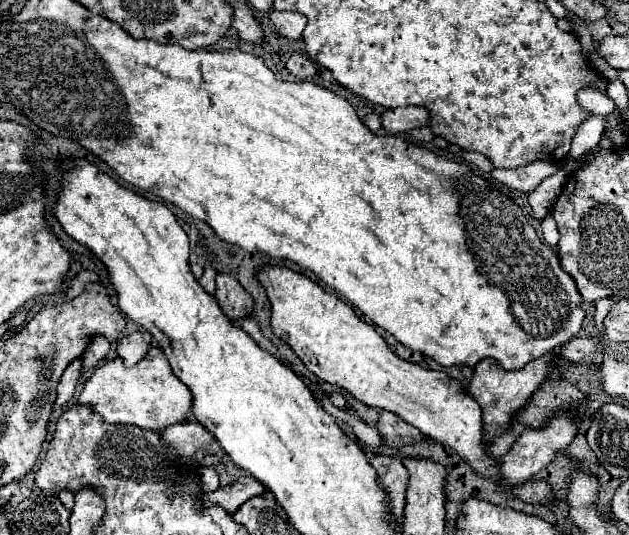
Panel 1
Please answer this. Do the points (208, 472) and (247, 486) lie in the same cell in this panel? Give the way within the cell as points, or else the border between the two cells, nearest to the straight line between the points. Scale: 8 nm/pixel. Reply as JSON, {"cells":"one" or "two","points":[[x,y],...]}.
{"cells":"two","points":[[199,494],[205,494],[216,491],[218,488],[220,488],[220,486]]}

